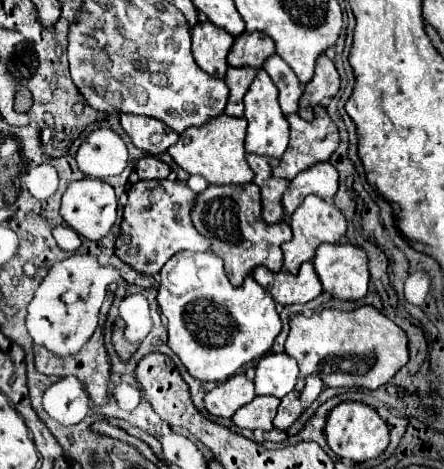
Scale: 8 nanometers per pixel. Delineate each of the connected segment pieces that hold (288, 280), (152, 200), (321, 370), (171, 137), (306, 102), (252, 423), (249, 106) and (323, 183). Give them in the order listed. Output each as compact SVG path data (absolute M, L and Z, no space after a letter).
M304 262L300 268L300 274L296 276L284 270L270 272L264 266L256 266L252 276L282 306L284 304L306 304L322 294L322 284L316 276L312 262Z
M138 180L128 190L128 202L124 206L124 218L120 224L120 232L130 236L130 242L116 240L116 256L132 266L140 274L158 274L160 268L182 250L190 252L208 252L210 240L202 236L190 218L192 206L196 204L196 192L192 192L180 180Z
M368 304L352 312L324 308L320 312L292 314L286 354L300 366L300 376L296 382L298 392L304 388L306 376L310 374L318 374L324 386L374 390L386 384L410 360L404 330Z
M120 114L120 126L132 138L134 146L144 150L146 154L158 156L158 154L166 152L172 144L178 142L176 132L172 132L166 124L162 124L160 120L150 118L150 116Z
M320 54L316 60L316 74L306 84L304 94L298 102L298 114L304 120L312 120L314 118L312 106L320 104L326 98L332 98L338 92L338 88L340 88L340 76L336 72L334 62L326 54Z
M256 396L252 402L242 406L234 416L232 422L238 428L250 428L250 430L272 430L272 420L276 416L280 400L276 396Z
M258 70L254 82L250 84L250 90L244 96L244 108L246 108L246 120L248 120L248 134L246 134L246 152L270 156L270 158L282 158L284 150L288 148L288 120L282 114L278 106L278 90L274 88L274 82L264 70Z
M314 164L312 168L306 168L296 176L288 190L284 192L284 210L288 216L294 214L294 210L302 204L302 200L308 194L316 194L322 200L332 200L338 190L338 170L330 164Z

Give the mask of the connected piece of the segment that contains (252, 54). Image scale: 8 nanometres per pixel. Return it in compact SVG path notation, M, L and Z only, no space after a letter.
M242 32L234 38L232 52L228 54L228 64L234 68L254 66L262 68L264 60L276 52L270 36L262 32Z

